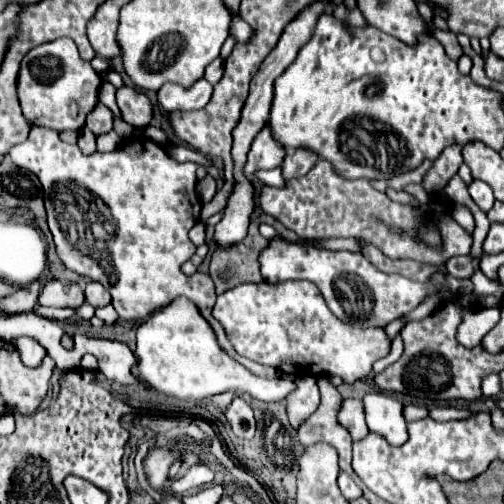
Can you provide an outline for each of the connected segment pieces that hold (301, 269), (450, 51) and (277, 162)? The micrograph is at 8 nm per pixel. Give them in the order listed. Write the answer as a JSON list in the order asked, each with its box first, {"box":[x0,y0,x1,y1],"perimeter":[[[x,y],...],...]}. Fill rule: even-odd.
[{"box":[259,238,437,328],"perimeter":[[[275,238],[259,254],[261,276],[263,280],[275,284],[283,280],[309,280],[313,282],[331,312],[359,328],[369,326],[387,326],[403,314],[415,310],[429,294],[437,292],[429,282],[419,284],[399,274],[385,274],[377,270],[363,254],[345,252],[345,250],[325,250],[307,244],[293,244],[281,238]]]},{"box":[431,28,463,61],"perimeter":[[[434,28],[431,32],[444,47],[446,54],[454,61],[457,61],[463,54],[462,48],[458,43],[457,35],[451,31],[443,31]]]},{"box":[243,124,285,176],"perimeter":[[[265,124],[265,128],[255,136],[255,140],[251,144],[243,174],[251,176],[257,170],[277,168],[277,166],[281,166],[283,158],[285,158],[283,148],[279,148],[279,144],[275,144],[275,138],[271,136],[271,126]]]}]

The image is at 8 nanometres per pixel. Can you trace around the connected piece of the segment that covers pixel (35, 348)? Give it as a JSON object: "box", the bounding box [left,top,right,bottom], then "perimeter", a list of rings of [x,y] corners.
{"box":[13,338,45,368],"perimeter":[[[15,338],[13,340],[13,344],[19,348],[19,352],[21,354],[33,354],[33,358],[35,358],[35,362],[25,362],[25,366],[31,366],[31,368],[35,368],[35,366],[39,366],[41,364],[41,360],[43,360],[43,356],[45,356],[45,352],[43,352],[43,347],[40,344],[37,344],[33,338]]]}

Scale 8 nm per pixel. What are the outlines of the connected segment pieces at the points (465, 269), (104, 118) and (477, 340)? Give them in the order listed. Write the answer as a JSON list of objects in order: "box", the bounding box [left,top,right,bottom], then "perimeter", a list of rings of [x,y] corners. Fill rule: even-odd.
[{"box":[445,256,479,280],"perimeter":[[[453,256],[445,264],[447,274],[451,274],[453,278],[459,278],[459,280],[469,278],[477,268],[479,268],[479,260],[473,260],[469,256]]]},{"box":[87,106,113,136],"perimeter":[[[97,106],[95,112],[91,112],[87,116],[87,128],[95,134],[95,136],[101,136],[101,134],[107,134],[111,128],[113,128],[113,114],[107,106]]]},{"box":[457,306,499,348],"perimeter":[[[499,306],[493,308],[483,308],[479,312],[463,312],[463,322],[459,324],[459,332],[457,332],[457,340],[467,346],[473,348],[477,344],[481,344],[483,336],[499,322]]]}]

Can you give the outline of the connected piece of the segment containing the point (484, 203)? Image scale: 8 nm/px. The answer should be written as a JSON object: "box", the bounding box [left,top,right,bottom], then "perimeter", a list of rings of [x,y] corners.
{"box":[469,180,495,212],"perimeter":[[[473,180],[473,182],[469,184],[469,194],[471,194],[471,198],[475,200],[475,204],[477,204],[483,212],[487,212],[487,210],[493,208],[493,202],[495,202],[493,190],[491,190],[483,180]]]}

